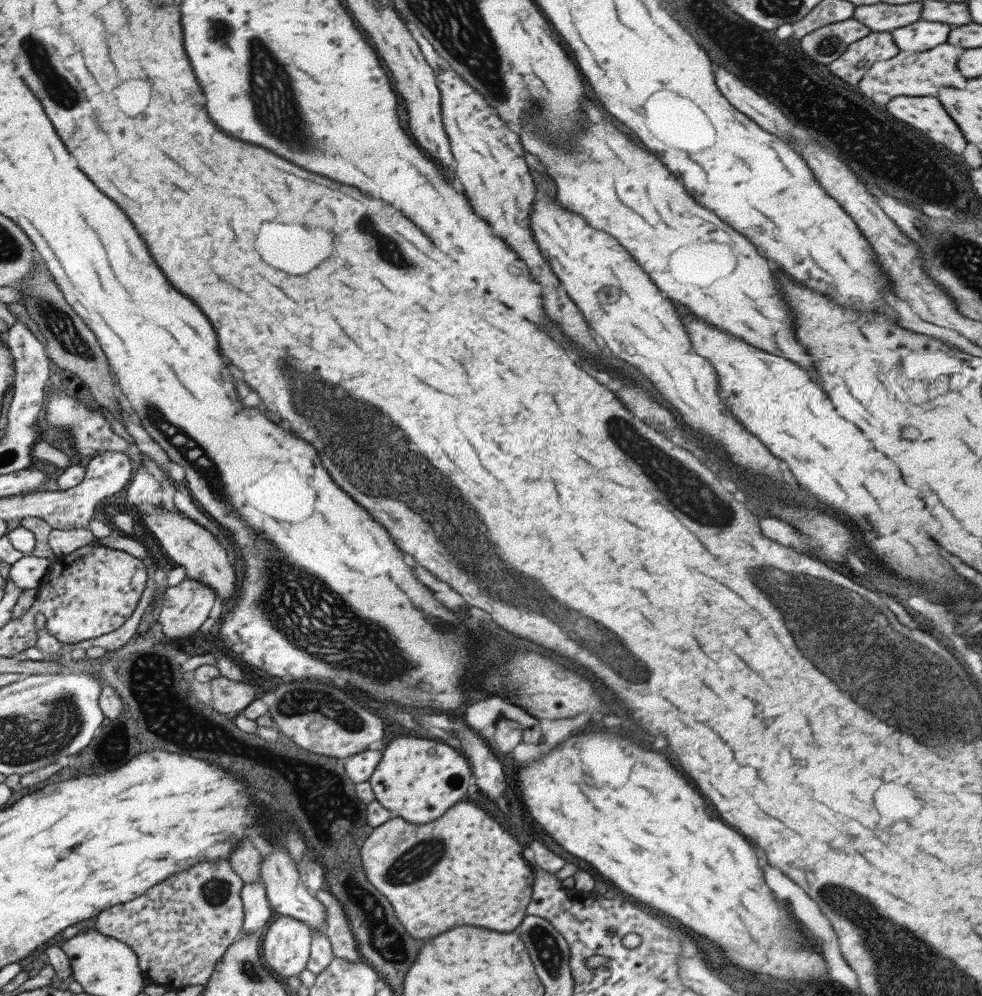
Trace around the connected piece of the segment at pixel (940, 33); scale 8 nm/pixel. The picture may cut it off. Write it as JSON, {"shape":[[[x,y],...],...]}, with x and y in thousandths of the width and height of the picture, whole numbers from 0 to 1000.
{"shape":[[[934,20],[922,28],[911,28],[907,32],[907,36],[915,50],[940,52],[940,50],[946,50],[946,48],[962,42],[964,32],[966,32],[964,24]]]}

